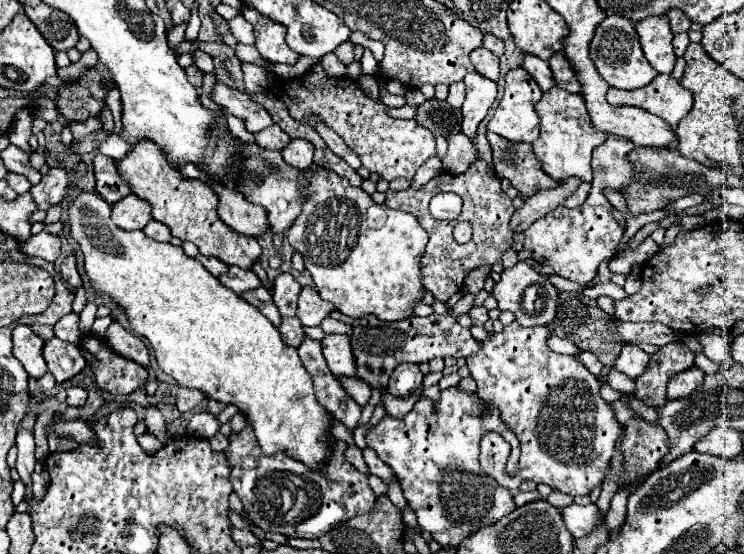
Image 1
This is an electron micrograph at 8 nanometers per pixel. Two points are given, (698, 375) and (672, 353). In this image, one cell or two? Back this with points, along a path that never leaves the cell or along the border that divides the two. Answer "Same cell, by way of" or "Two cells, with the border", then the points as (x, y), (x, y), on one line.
Two cells, with the border (666, 399), (666, 387), (669, 383), (669, 380), (674, 375), (679, 374), (679, 372), (684, 372), (685, 370), (692, 368), (694, 365)

